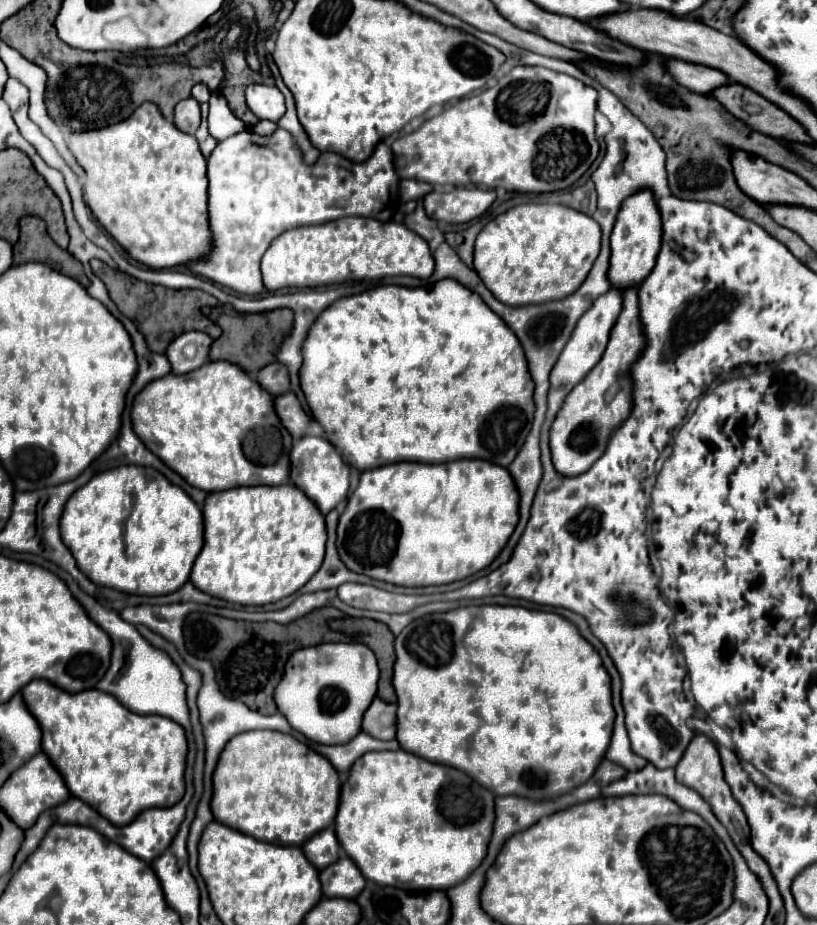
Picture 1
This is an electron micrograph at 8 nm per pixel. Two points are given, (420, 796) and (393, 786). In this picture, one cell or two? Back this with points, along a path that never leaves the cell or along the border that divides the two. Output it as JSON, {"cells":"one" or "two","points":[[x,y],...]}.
{"cells":"one","points":[[406,795]]}

